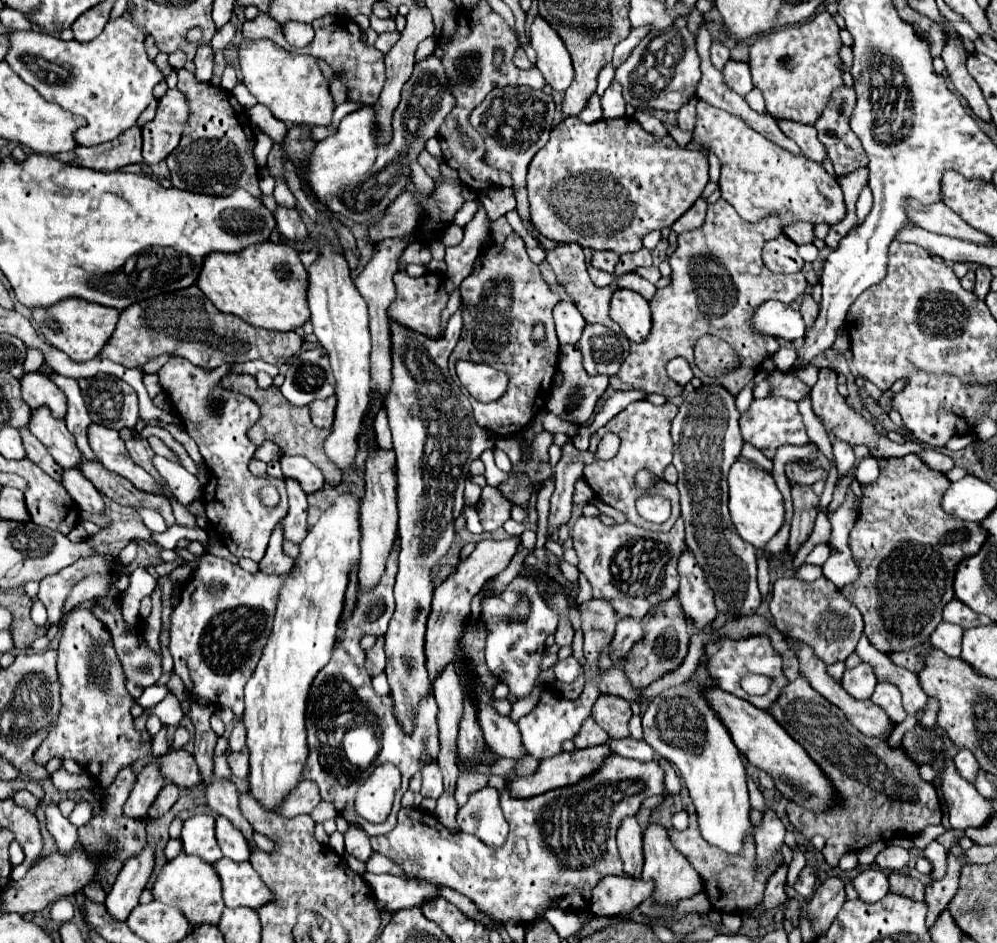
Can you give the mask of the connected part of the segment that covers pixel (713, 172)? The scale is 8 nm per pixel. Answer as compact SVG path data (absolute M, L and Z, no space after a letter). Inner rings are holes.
M703 145L703 149L709 151L709 177L711 177L711 181L719 181L719 169L721 169L721 163L719 163L717 155L715 155L709 147Z

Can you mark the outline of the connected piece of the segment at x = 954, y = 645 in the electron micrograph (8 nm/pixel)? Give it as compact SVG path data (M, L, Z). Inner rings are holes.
M939 623L935 633L931 633L931 643L941 649L949 657L959 657L961 653L961 637L963 637L963 627L955 623Z

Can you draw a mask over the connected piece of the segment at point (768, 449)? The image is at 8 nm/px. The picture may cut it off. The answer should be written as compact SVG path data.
M767 397L767 399L753 399L747 413L741 415L741 433L747 443L761 449L767 459L773 459L775 449L781 445L805 445L809 441L801 413L797 403L785 397Z

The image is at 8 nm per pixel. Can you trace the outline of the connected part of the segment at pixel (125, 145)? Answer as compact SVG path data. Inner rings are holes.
M131 127L121 133L115 141L79 147L75 149L75 159L71 165L95 169L95 171L117 171L129 163L141 163L141 127Z

